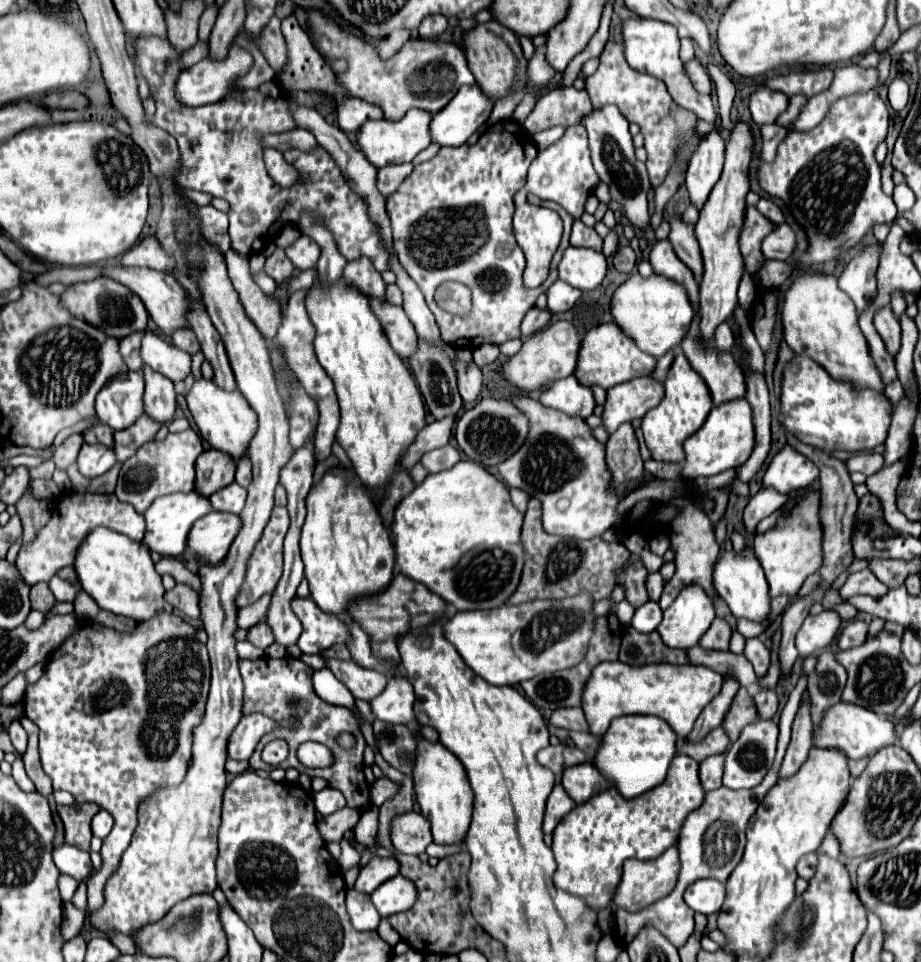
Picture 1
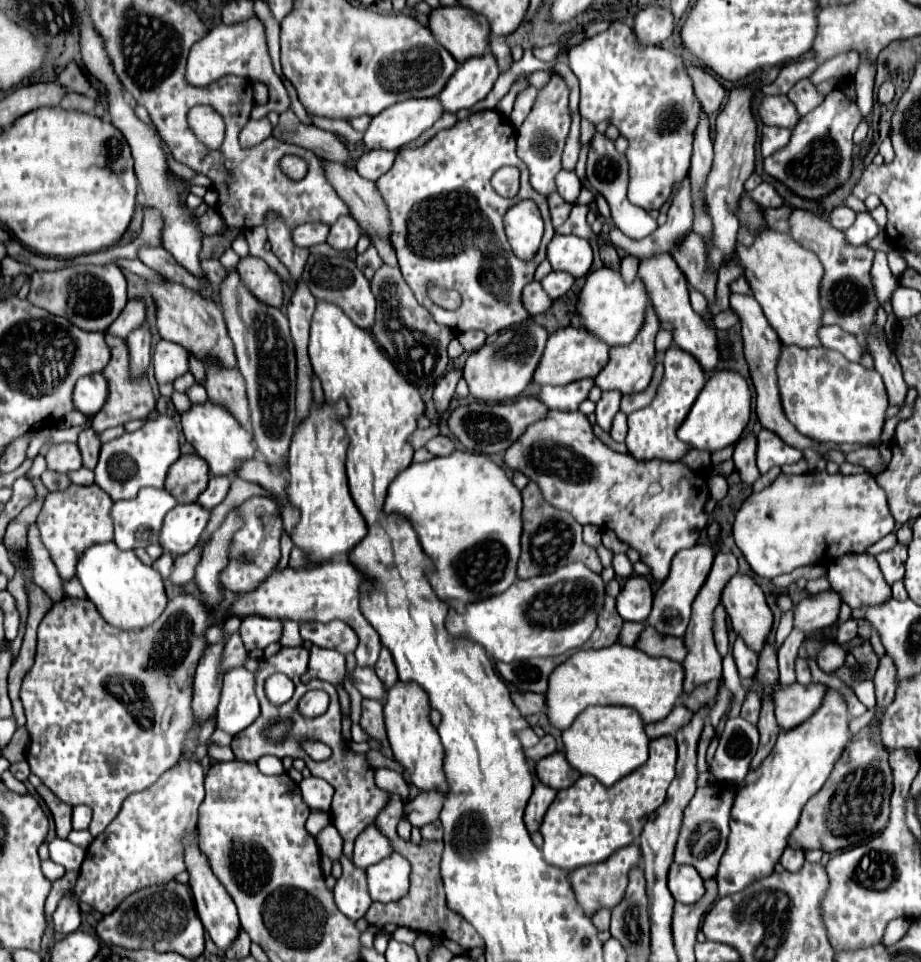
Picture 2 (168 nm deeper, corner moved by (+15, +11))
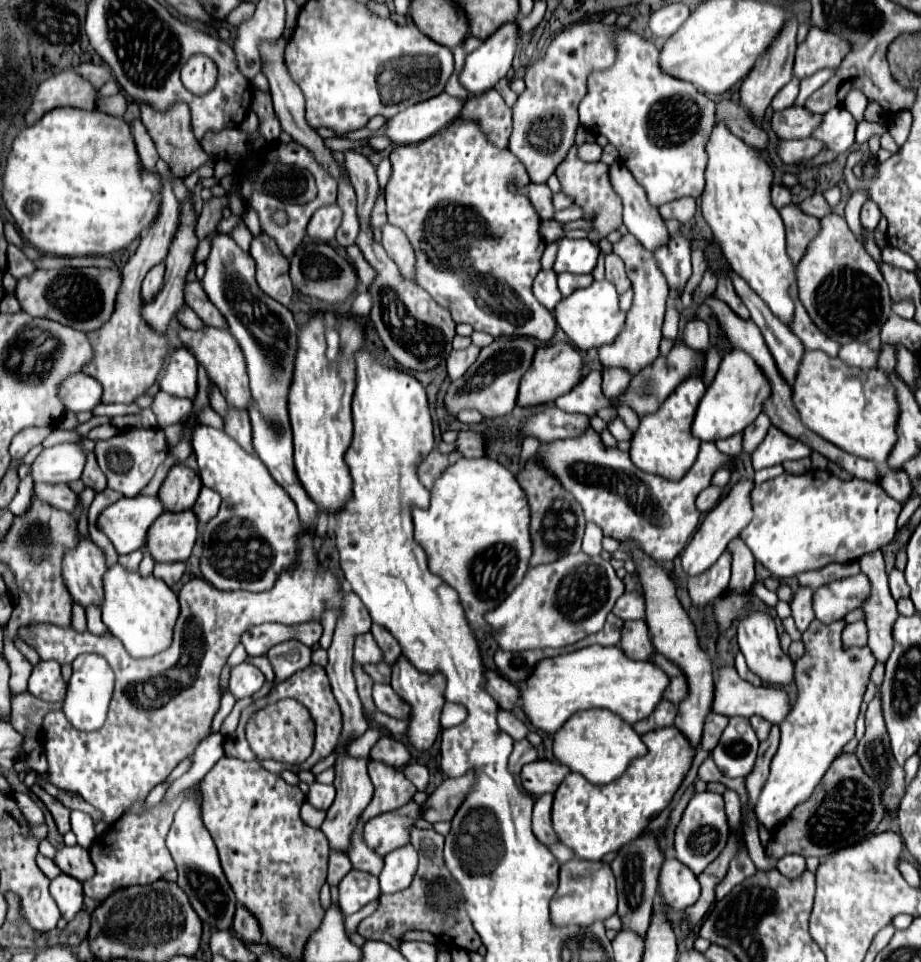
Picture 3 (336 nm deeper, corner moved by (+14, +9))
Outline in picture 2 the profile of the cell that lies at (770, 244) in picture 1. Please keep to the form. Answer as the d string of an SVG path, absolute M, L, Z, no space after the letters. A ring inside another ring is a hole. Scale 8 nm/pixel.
M796 209L792 213L790 227L792 227L794 241L814 251L824 265L824 277L820 281L820 305L824 311L822 325L838 325L846 333L864 337L874 325L876 311L880 307L872 285L872 275L870 275L874 251L864 245L862 247L846 245L846 237L842 231L832 227L824 217L818 217L804 209Z

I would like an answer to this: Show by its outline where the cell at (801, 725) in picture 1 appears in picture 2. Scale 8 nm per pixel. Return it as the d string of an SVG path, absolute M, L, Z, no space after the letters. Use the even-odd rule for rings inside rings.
M794 627L792 633L782 643L782 647L778 649L778 667L780 667L780 681L782 681L782 685L796 683L794 659L798 657L798 649L800 649L804 639L806 639L806 633Z

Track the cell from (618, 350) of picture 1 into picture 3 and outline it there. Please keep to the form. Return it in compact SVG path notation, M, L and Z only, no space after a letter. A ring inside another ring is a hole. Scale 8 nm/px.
M553 341L553 343L545 345L545 347L539 347L535 351L535 357L533 357L533 363L531 363L529 371L521 379L517 403L521 407L531 407L531 405L541 405L541 403L555 401L557 397L565 395L567 391L571 391L579 383L579 379L583 377L581 375L583 373L583 367L585 367L583 357L567 341Z

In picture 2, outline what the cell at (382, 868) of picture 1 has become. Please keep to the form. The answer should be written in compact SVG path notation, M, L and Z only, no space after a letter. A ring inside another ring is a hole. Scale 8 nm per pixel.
M372 823L368 825L354 843L354 865L356 867L370 867L378 861L382 861L384 857L388 857L392 853L392 843L386 835L380 833L380 829Z

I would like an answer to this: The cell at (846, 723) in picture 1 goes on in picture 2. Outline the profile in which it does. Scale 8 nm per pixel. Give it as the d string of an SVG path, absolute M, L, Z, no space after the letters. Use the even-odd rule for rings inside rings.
M776 683L770 697L774 703L774 715L778 725L784 731L788 731L800 725L802 721L806 721L820 707L824 691L826 685L816 685L816 683L808 683L808 685Z

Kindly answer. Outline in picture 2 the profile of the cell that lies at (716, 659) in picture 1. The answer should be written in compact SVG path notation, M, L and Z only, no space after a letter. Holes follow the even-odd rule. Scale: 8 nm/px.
M648 623L644 625L638 639L640 641L636 641L636 647L650 657L668 657L678 663L682 663L686 657L686 649L684 649L684 643L680 637L662 635L656 629L652 629L652 625L648 625Z

